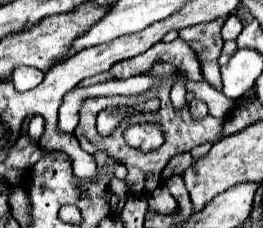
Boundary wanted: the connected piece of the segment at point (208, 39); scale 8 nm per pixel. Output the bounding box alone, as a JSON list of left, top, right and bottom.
[178,18,224,92]

